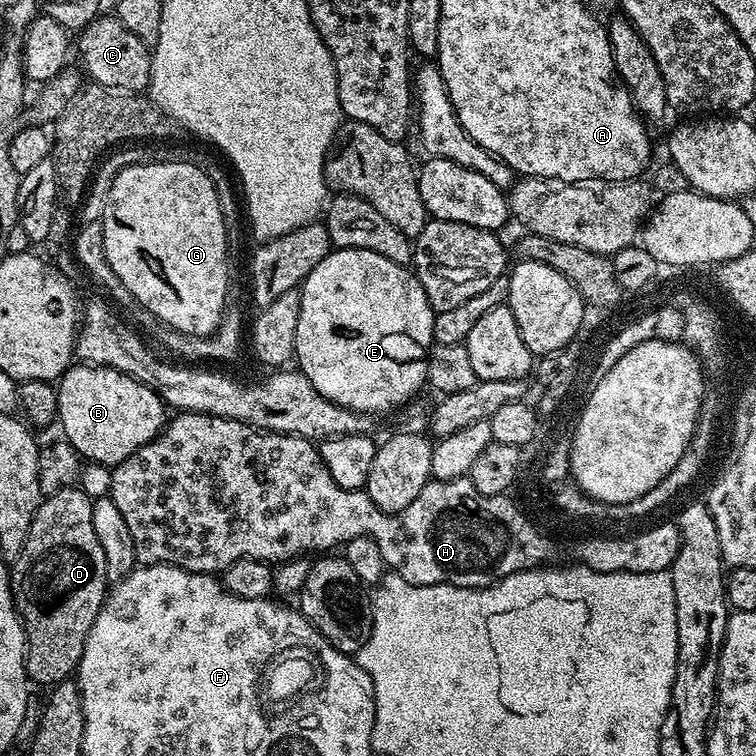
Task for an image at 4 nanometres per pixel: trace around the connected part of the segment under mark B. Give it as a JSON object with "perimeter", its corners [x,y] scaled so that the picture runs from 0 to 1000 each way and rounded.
{"perimeter":[[[97,480],[73,513],[71,538],[78,565],[85,565],[83,581],[98,590],[106,604],[123,614],[161,612],[177,595],[202,582],[220,560],[220,536],[212,522],[175,497],[134,481]]]}

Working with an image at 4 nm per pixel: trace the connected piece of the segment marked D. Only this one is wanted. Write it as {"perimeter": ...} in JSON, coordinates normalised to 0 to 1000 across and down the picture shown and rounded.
{"perimeter":[[[101,643],[57,657],[40,690],[29,733],[13,747],[16,795],[32,828],[32,880],[44,906],[73,907],[99,890],[119,828],[146,778],[140,733],[124,706],[122,665]]]}

